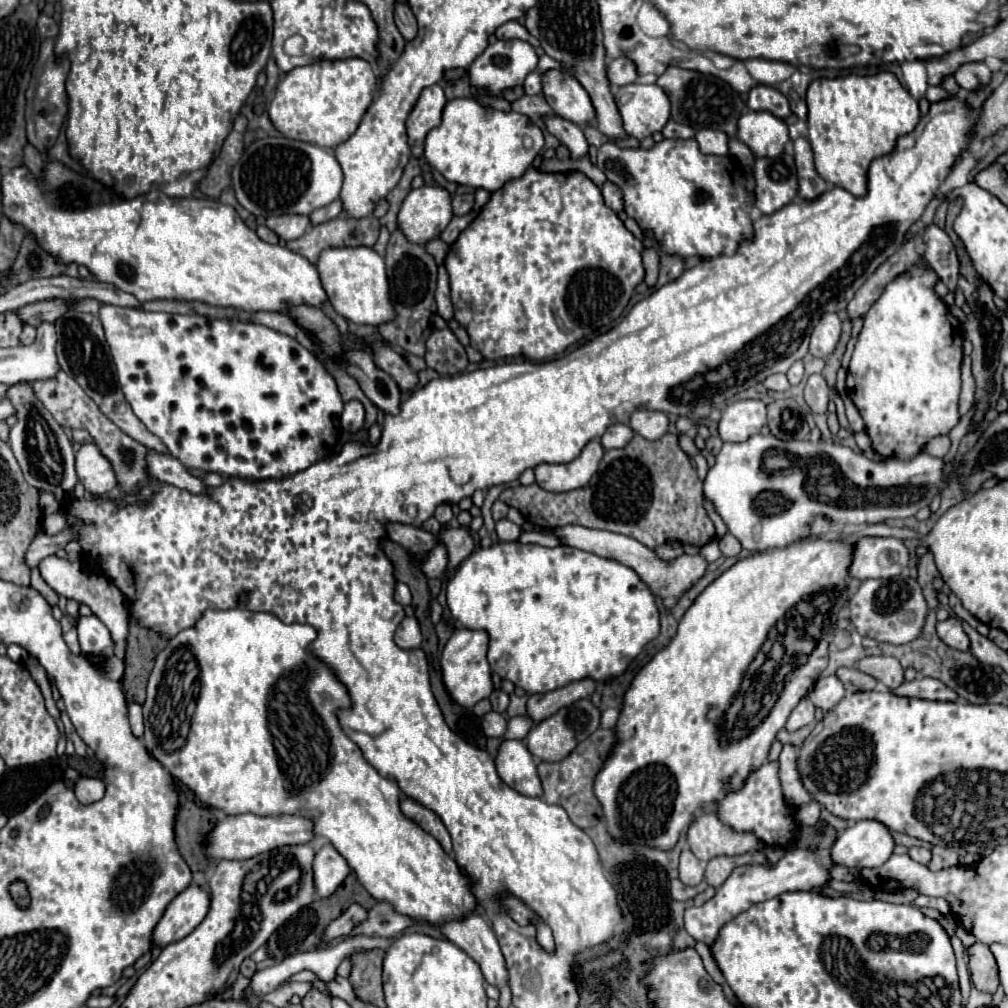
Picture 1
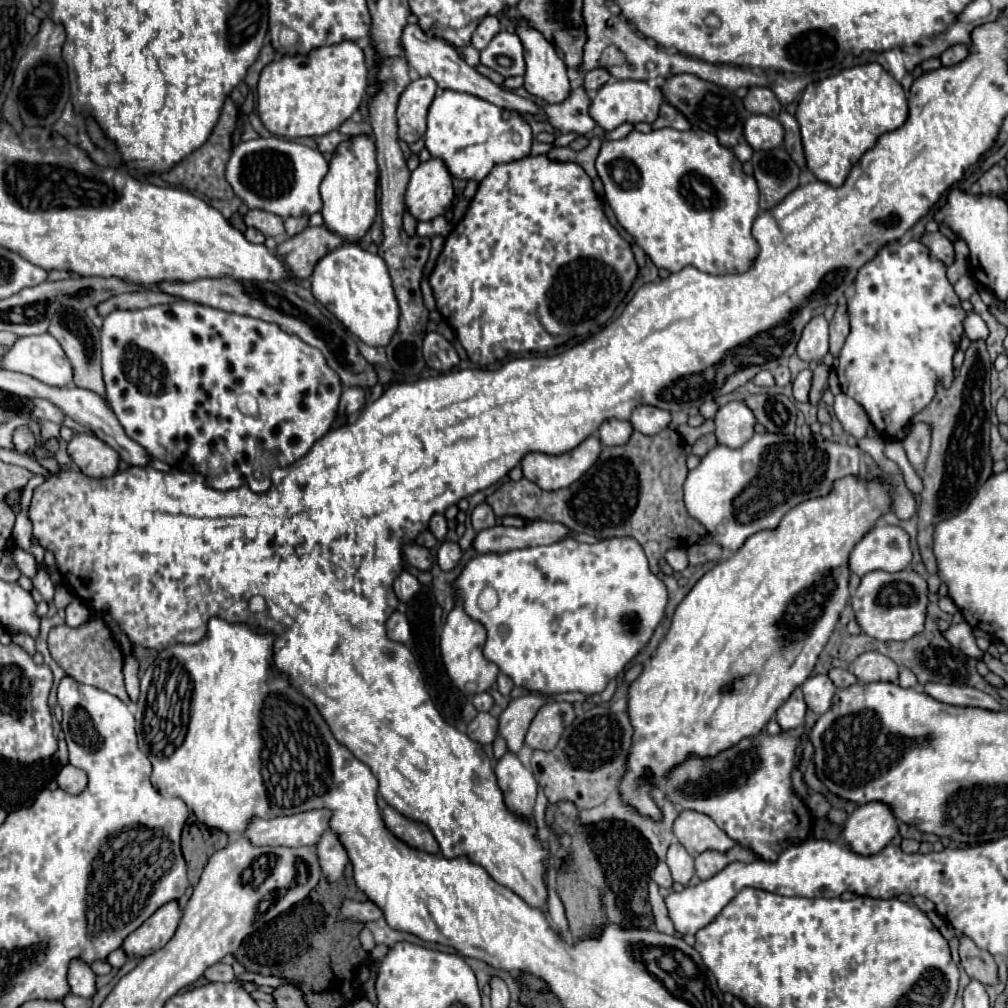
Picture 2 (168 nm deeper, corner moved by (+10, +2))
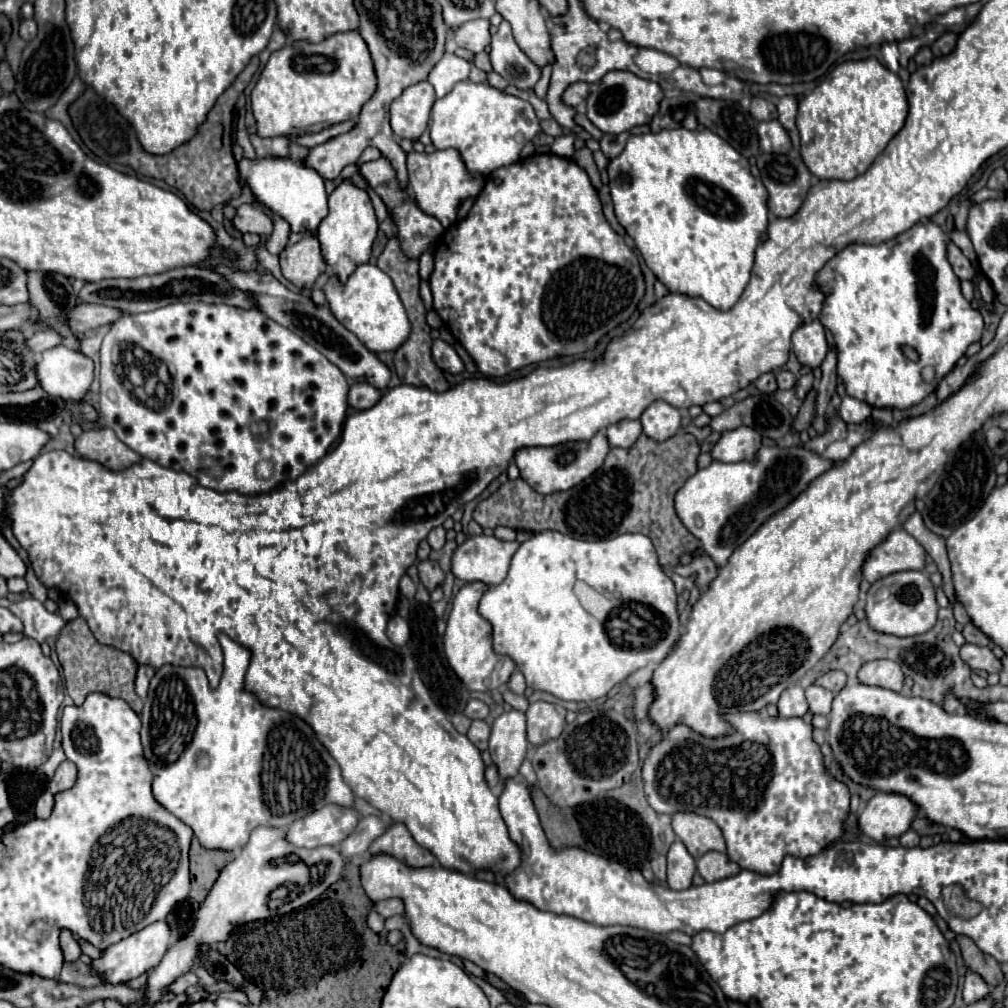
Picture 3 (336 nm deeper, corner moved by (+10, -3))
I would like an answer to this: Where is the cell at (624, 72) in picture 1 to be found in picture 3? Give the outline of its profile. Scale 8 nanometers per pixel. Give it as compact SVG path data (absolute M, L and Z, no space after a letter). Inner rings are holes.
M575 83L575 85L569 85L565 89L565 93L561 95L561 101L565 105L569 105L569 107L579 107L587 99L587 93L589 93L589 85L587 83Z

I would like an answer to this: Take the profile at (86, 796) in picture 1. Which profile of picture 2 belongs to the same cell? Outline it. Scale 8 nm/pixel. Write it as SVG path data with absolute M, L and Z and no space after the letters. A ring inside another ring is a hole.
M67 764L67 766L63 766L63 770L59 772L57 782L59 782L59 788L61 788L61 790L77 796L77 794L81 794L81 792L87 788L87 774L85 774L83 770Z

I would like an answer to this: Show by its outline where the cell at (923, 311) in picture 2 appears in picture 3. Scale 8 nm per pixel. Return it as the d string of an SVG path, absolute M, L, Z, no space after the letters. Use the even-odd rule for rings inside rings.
M923 219L919 221L915 227L911 227L907 233L901 233L897 239L893 241L887 241L887 243L879 243L879 245L863 245L863 243L853 243L849 247L845 247L843 251L839 251L815 277L815 285L821 293L825 293L825 299L823 299L823 307L821 307L821 315L819 315L819 321L823 323L825 329L829 329L829 333L833 335L833 341L835 341L835 351L837 351L837 375L843 379L845 383L845 389L851 397L859 399L859 401L865 401L873 407L897 407L897 409L907 409L911 405L917 405L919 401L923 401L931 391L935 391L937 383L955 367L957 359L965 355L967 347L975 341L981 339L981 333L983 333L983 317L977 309L971 307L971 303L961 295L961 287L959 287L959 277L953 273L951 269L951 263L947 261L947 243L949 243L949 235L947 231L943 231L937 223L929 221L929 219ZM903 345L909 345L909 349L913 349L917 353L917 359L909 359L905 353L903 353ZM923 367L933 367L935 369L935 379L933 383L925 383L923 377L921 377L921 371Z

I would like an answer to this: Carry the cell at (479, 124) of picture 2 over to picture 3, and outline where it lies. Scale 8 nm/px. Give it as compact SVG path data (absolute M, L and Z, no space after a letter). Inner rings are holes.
M469 79L457 83L447 97L435 101L429 127L435 149L459 149L467 169L475 175L485 175L519 161L523 145L541 131L539 119L529 101Z

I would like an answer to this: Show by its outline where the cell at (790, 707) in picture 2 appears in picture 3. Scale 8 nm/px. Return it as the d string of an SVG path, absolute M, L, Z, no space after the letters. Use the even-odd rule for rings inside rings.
M789 685L779 701L777 701L777 709L781 717L803 717L809 707L807 707L807 699L805 699L805 689L801 685Z

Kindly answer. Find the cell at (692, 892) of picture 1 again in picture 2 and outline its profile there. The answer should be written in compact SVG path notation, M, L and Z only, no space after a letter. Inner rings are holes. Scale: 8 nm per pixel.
M657 864L657 868L653 870L653 880L657 882L659 888L671 888L673 886L673 880L671 880L671 872L667 868L667 864Z

